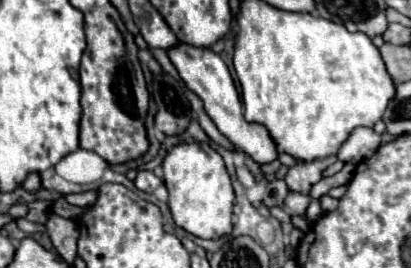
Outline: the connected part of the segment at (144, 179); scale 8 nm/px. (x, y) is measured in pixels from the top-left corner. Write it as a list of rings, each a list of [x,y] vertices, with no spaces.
[[[146,169],[138,171],[138,175],[136,175],[136,179],[134,179],[134,185],[136,185],[140,191],[146,191],[146,193],[152,193],[160,183],[162,183],[162,179],[156,177],[154,171],[146,171]]]

